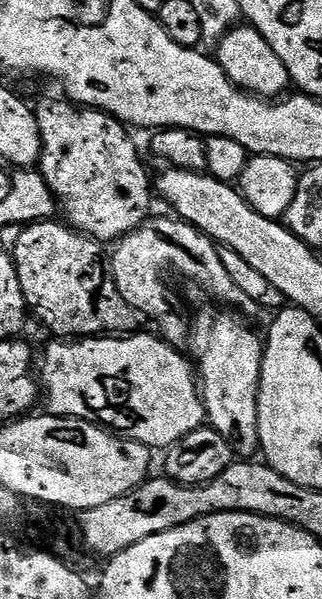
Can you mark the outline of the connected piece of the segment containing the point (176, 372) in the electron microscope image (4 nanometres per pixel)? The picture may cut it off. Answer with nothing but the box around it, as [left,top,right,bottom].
[41,332,205,448]

